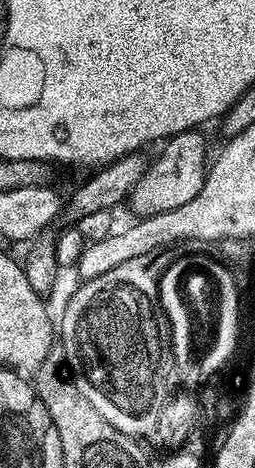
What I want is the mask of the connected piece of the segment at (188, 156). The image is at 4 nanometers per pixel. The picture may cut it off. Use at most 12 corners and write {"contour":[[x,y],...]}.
{"contour":[[198,129],[166,139],[129,197],[133,215],[181,208],[207,178]]}

